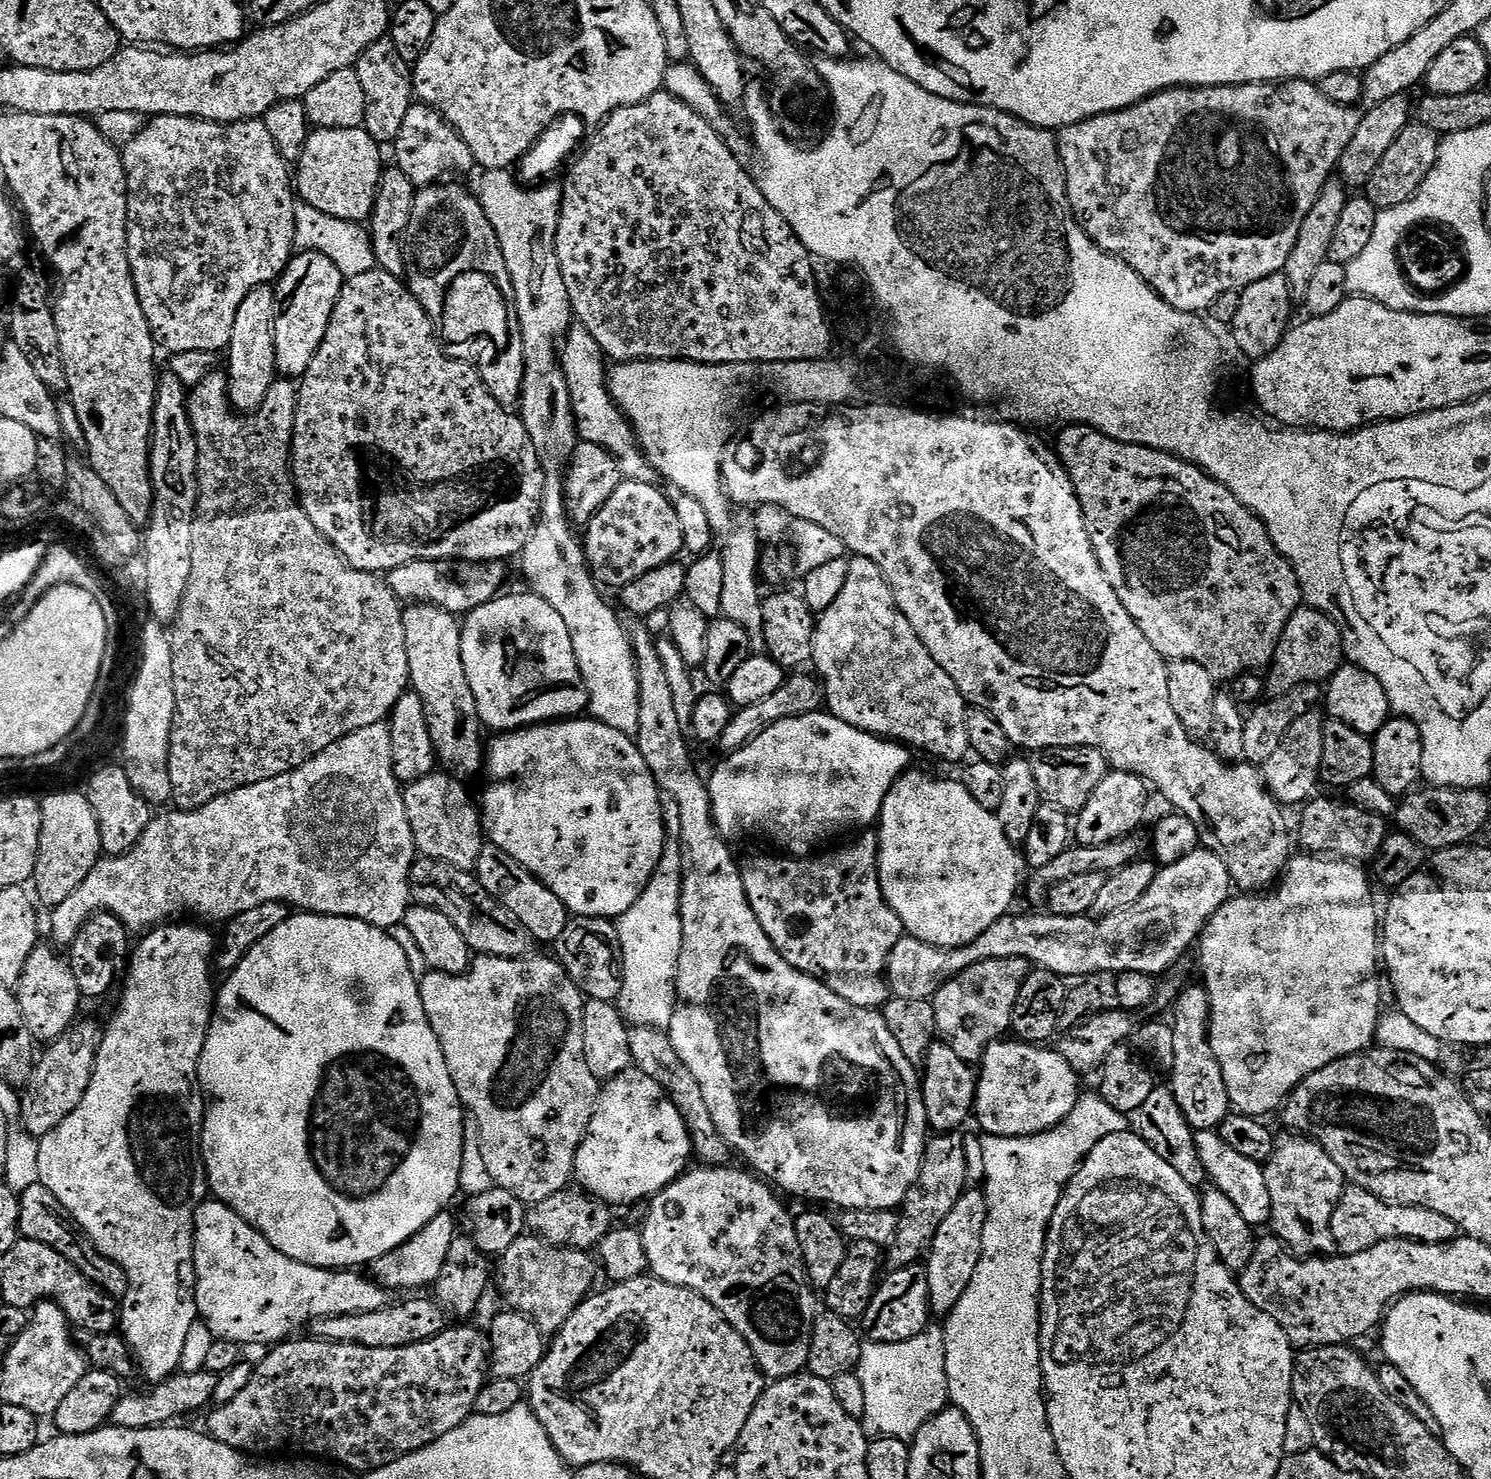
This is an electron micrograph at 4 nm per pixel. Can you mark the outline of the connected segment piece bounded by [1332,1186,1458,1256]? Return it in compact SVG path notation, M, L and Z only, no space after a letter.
M1355 1186L1345 1187L1342 1198L1334 1210L1332 1219L1332 1237L1336 1243L1336 1252L1341 1256L1362 1254L1380 1242L1387 1240L1413 1240L1419 1244L1448 1244L1457 1239L1458 1229L1450 1218L1418 1206L1388 1204L1366 1190Z

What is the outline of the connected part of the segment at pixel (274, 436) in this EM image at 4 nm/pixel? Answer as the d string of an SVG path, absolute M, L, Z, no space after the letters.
M213 370L209 372L202 382L191 389L188 398L188 417L192 423L192 428L196 431L196 445L198 446L198 482L200 483L200 497L196 507L196 517L194 518L194 566L190 566L190 582L186 586L186 594L180 607L180 615L174 621L174 627L170 632L172 641L172 657L174 658L174 722L172 723L172 733L170 734L170 754L168 755L168 769L170 770L170 790L172 791L171 803L181 812L195 812L209 804L214 798L225 796L227 792L233 792L239 788L248 788L258 782L273 780L279 776L286 776L296 768L301 768L306 762L313 760L326 746L334 746L342 738L362 730L366 726L374 726L387 721L392 714L392 708L402 698L404 693L409 691L410 685L408 675L410 674L410 662L406 658L406 636L404 634L404 608L401 601L397 600L395 594L387 583L375 572L363 572L346 562L344 555L330 543L323 534L316 529L314 522L306 514L306 510L300 505L300 497L296 491L296 482L292 479L292 435L296 425L296 411L298 410L298 398L300 397L297 385L291 379L280 378L270 386L262 406L257 412L251 414L241 414L232 406L232 401L228 399L228 377L223 371Z

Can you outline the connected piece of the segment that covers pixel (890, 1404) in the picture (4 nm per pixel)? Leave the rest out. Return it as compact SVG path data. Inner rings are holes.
M929 1327L922 1334L897 1344L865 1343L855 1373L866 1394L862 1423L865 1433L872 1438L885 1436L911 1441L924 1423L949 1403L944 1333L939 1327Z

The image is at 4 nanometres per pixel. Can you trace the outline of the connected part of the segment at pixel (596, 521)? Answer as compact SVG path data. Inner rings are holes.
M621 479L618 490L614 490L614 494L606 498L602 510L598 510L598 514L594 514L592 521L583 529L582 543L588 570L592 573L592 578L597 585L605 589L608 587L621 590L644 574L649 574L652 570L658 570L659 567L672 563L684 552L682 529L679 526L678 514L675 513L673 501L667 500L654 485L648 483L647 479Z

